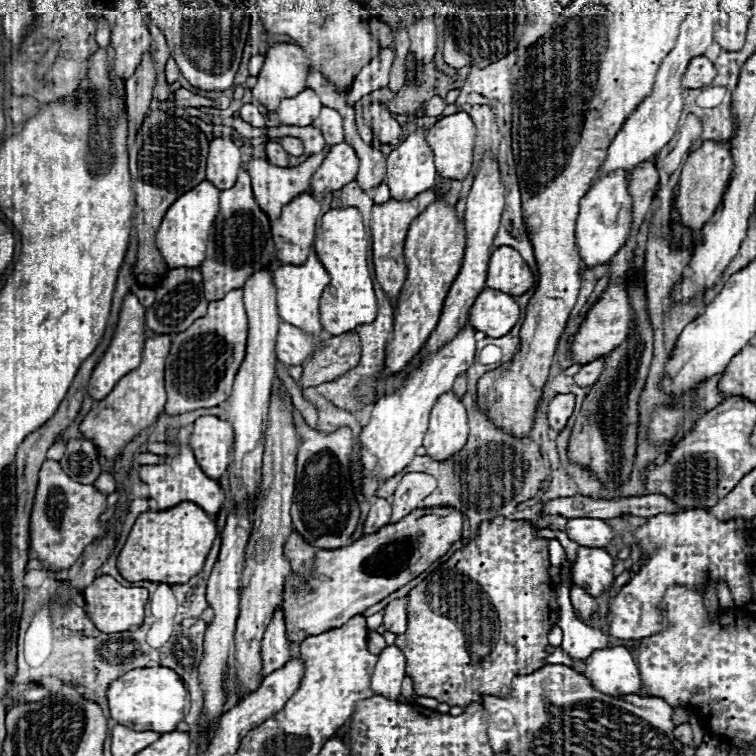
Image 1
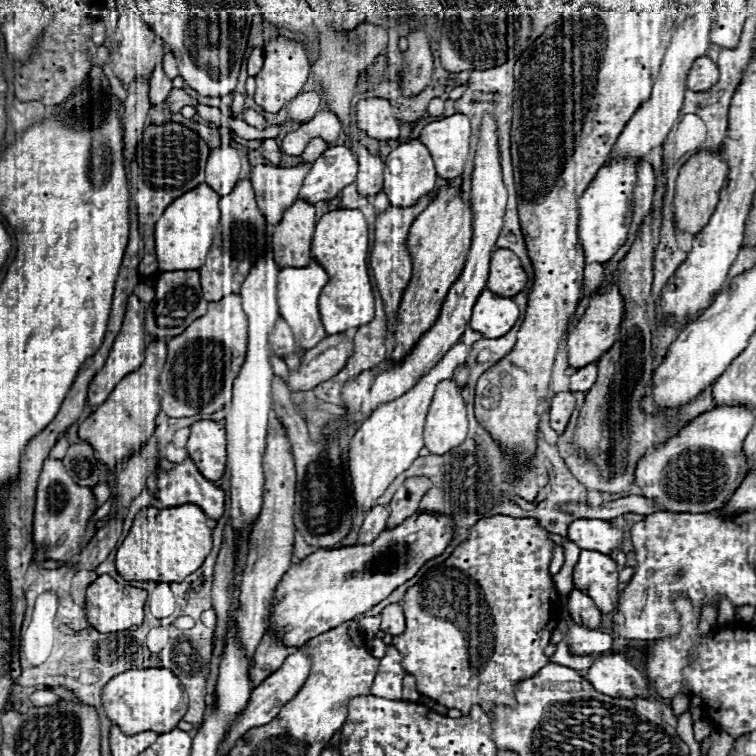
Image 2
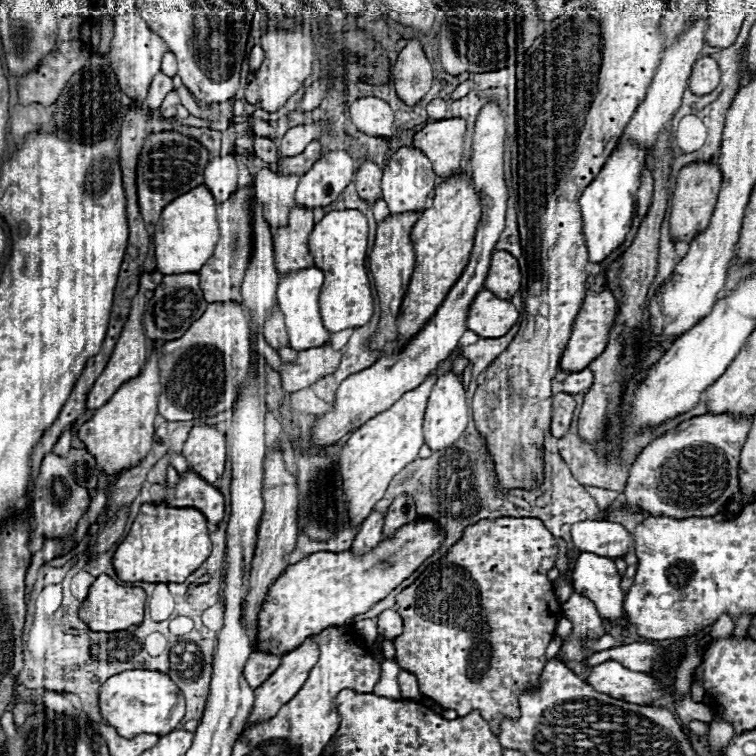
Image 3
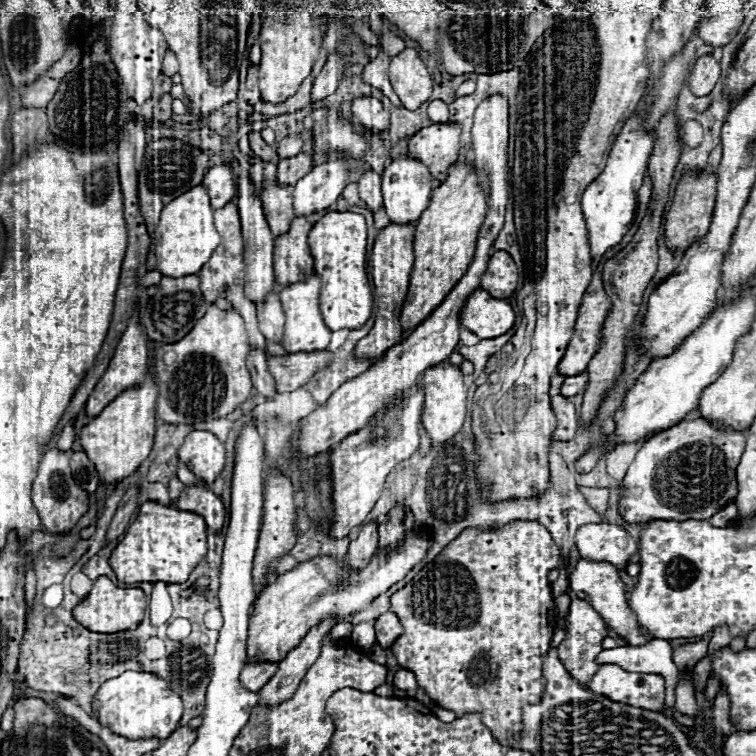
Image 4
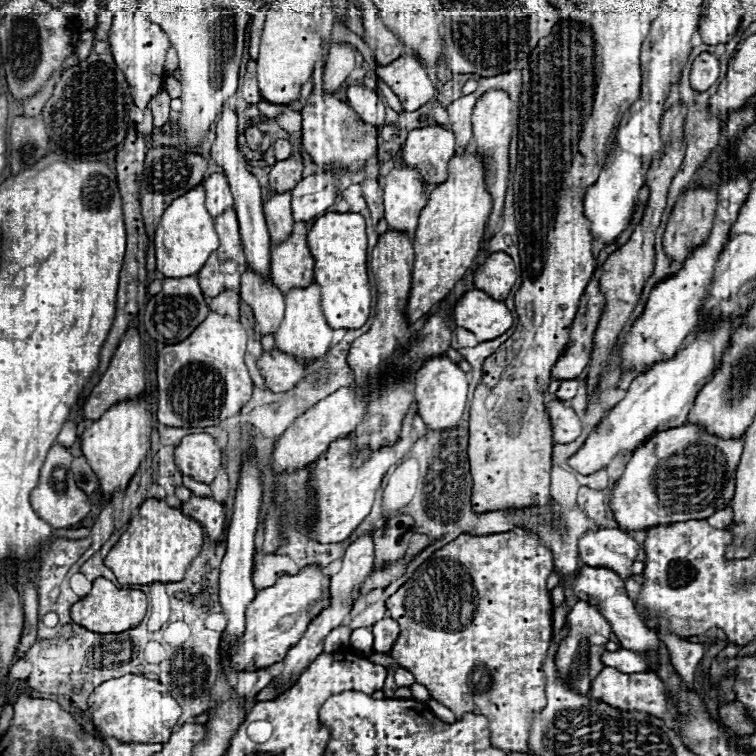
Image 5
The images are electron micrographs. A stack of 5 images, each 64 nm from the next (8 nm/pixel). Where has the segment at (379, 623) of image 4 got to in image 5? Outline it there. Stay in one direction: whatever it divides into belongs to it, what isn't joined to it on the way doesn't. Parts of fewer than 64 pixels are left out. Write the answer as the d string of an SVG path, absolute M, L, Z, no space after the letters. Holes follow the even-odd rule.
M386 616L372 626L372 632L374 632L374 650L388 654L390 648L394 646L394 640L400 634L400 626L396 620Z

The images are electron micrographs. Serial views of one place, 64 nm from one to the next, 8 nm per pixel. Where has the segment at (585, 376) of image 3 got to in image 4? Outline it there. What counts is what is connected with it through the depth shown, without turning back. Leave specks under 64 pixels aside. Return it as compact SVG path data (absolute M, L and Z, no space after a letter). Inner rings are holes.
M582 372L582 374L576 374L576 376L566 376L566 380L560 388L560 394L572 398L572 396L584 392L586 384L588 384L588 372Z

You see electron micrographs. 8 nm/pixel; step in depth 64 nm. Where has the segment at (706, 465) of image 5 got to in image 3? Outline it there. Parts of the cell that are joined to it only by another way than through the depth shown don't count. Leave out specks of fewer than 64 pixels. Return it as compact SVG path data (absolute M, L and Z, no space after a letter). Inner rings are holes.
M704 414L690 418L676 426L674 430L666 432L664 436L652 440L636 458L636 462L630 468L628 484L626 484L626 502L628 508L634 512L640 508L646 516L674 516L674 518L686 518L686 516L714 516L718 514L732 496L740 492L740 450L746 442L748 430L752 426L752 418L740 416L734 418L732 414Z

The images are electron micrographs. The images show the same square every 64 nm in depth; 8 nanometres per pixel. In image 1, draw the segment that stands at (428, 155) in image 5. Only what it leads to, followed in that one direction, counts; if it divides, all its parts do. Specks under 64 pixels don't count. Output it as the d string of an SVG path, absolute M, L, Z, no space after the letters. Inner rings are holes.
M466 112L444 116L428 132L434 164L442 178L464 180L474 164L476 126Z

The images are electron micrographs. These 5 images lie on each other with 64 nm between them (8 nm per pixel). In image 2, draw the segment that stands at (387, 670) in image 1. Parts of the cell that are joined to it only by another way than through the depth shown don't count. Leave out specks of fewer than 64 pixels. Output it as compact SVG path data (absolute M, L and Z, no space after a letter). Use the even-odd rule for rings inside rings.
M388 646L386 654L380 660L380 666L372 684L372 694L388 700L400 700L404 674L406 672L402 668L402 654L394 646Z

